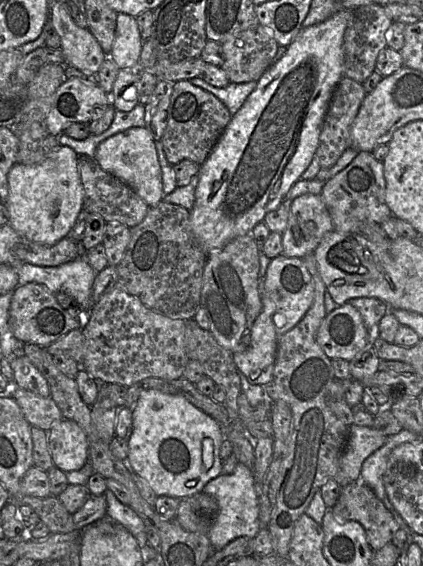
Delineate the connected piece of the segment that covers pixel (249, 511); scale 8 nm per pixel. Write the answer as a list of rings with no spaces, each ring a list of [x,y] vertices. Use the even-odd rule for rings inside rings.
[[[238,462],[231,474],[220,474],[211,479],[203,488],[204,493],[212,496],[218,504],[218,513],[207,537],[214,550],[220,550],[238,537],[254,538],[263,527],[259,519],[258,484],[253,471]]]

